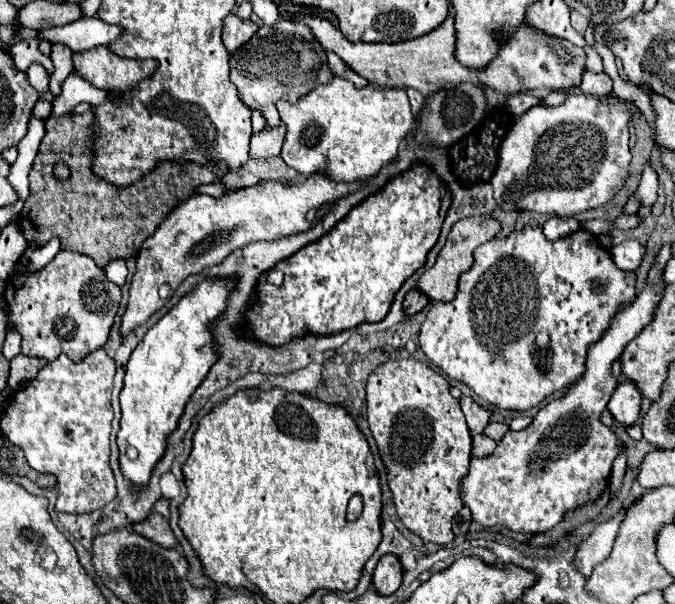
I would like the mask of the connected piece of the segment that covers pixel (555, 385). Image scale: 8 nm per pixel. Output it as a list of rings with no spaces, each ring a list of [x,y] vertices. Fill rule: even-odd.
[[[525,226],[521,232],[513,232],[509,234],[507,238],[499,240],[499,238],[493,238],[489,242],[485,242],[483,246],[479,246],[475,250],[475,264],[469,272],[463,272],[461,278],[459,278],[459,290],[455,294],[455,298],[451,302],[431,302],[431,308],[427,312],[427,318],[423,320],[421,324],[421,332],[419,332],[419,348],[425,352],[425,356],[435,364],[439,366],[449,378],[453,380],[459,380],[463,384],[467,384],[477,396],[481,396],[483,400],[487,400],[489,404],[495,404],[503,410],[519,410],[519,412],[525,412],[537,404],[541,404],[547,396],[551,396],[553,392],[559,392],[563,388],[567,388],[567,384],[571,384],[571,380],[575,380],[577,376],[583,374],[583,364],[585,364],[585,356],[587,356],[587,346],[591,342],[597,342],[603,332],[607,330],[609,326],[609,320],[611,316],[615,314],[615,310],[619,308],[619,304],[623,302],[631,302],[635,298],[635,274],[633,272],[625,272],[621,268],[617,268],[611,260],[611,254],[601,246],[601,242],[597,242],[597,236],[579,228],[577,232],[565,236],[565,238],[559,238],[555,242],[549,242],[545,236],[543,236],[543,230],[541,228],[533,228],[533,226]],[[483,324],[483,330],[485,330],[485,336],[479,334],[477,326]],[[541,330],[547,330],[549,334],[549,344],[545,348],[539,348],[535,344],[535,336],[541,332]]]

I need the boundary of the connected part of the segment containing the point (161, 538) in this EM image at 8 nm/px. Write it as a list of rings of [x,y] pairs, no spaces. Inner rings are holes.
[[[159,498],[155,508],[151,510],[151,516],[147,516],[147,520],[141,520],[139,524],[131,524],[135,532],[143,534],[149,540],[155,540],[157,544],[165,546],[165,548],[173,548],[177,546],[177,540],[169,528],[169,500],[167,498]]]

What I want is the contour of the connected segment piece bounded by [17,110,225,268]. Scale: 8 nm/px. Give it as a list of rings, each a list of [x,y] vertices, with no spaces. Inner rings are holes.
[[[93,112],[49,116],[45,120],[45,136],[41,138],[39,152],[29,170],[31,196],[27,198],[17,226],[27,242],[45,246],[51,238],[59,238],[61,250],[77,250],[95,260],[99,268],[105,268],[111,260],[129,260],[137,256],[143,240],[167,218],[167,214],[191,198],[195,188],[213,182],[223,174],[223,166],[199,166],[161,162],[159,168],[143,176],[139,182],[127,188],[117,188],[103,178],[97,178],[89,164],[93,160]],[[63,162],[71,170],[65,182],[55,180],[55,164]]]

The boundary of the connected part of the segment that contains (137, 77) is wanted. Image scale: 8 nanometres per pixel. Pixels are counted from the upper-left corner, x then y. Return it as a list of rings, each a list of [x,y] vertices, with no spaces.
[[[105,46],[73,54],[75,70],[101,90],[129,90],[155,72],[155,60],[129,60],[111,54]]]

